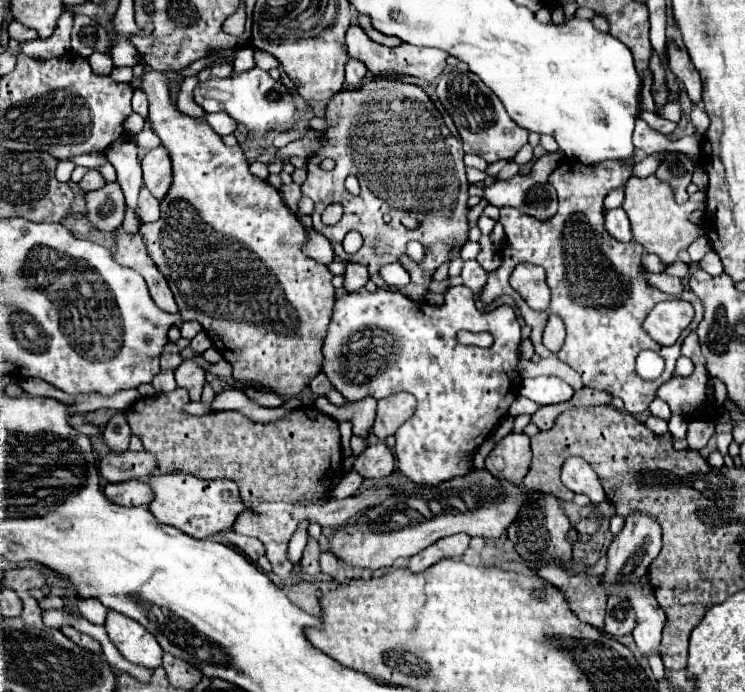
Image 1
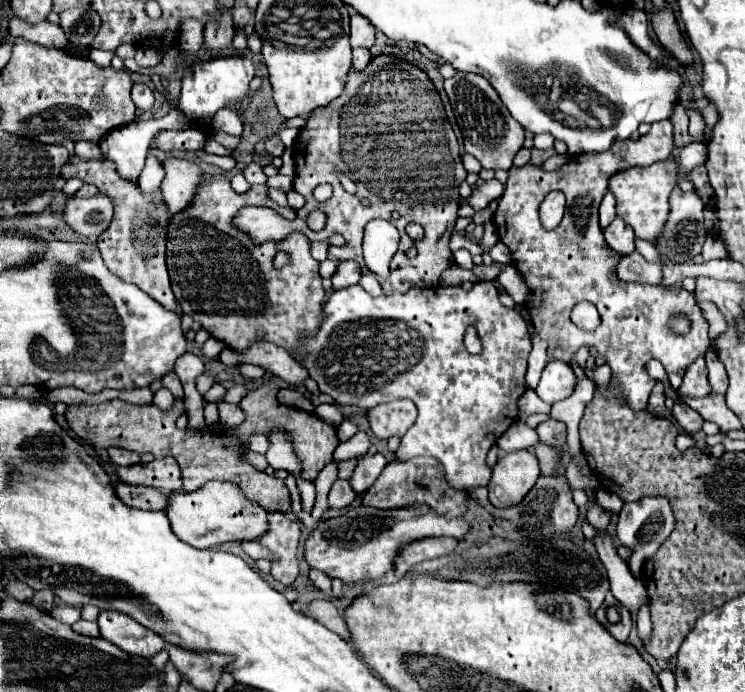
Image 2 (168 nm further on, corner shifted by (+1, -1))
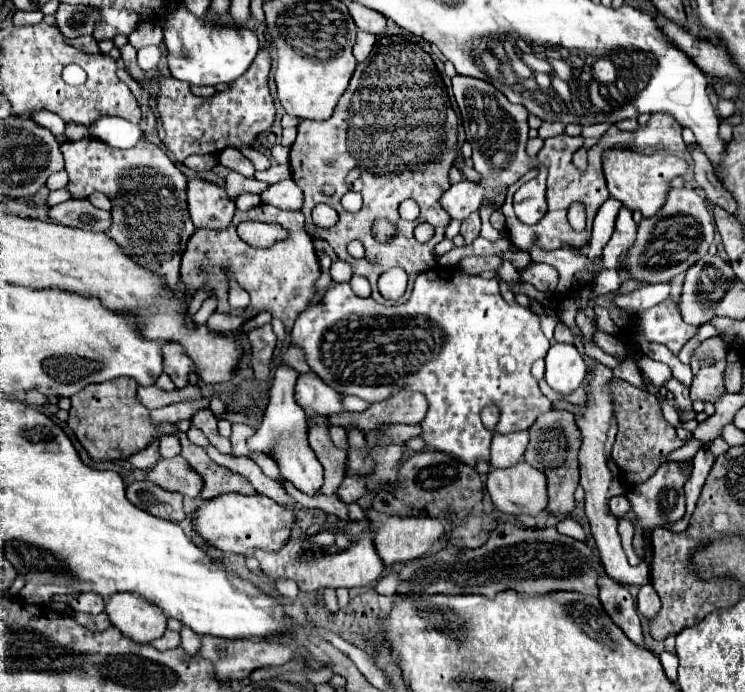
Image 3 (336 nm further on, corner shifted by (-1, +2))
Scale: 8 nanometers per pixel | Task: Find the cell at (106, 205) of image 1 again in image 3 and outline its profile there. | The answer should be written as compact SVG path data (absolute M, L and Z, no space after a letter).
M67 200L49 208L49 218L63 226L79 228L79 230L109 230L111 214L99 208L93 208L89 200Z

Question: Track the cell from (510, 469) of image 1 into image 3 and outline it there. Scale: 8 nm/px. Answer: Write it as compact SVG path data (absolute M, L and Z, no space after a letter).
M519 462L505 470L491 470L487 478L487 490L495 508L505 514L537 516L547 510L547 478L527 462Z

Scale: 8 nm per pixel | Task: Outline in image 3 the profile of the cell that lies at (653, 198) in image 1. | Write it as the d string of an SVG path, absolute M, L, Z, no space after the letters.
M609 148L607 152L603 152L603 172L611 196L629 210L641 210L645 218L655 216L663 208L669 180L683 176L685 170L687 162L669 152L655 152L651 156L643 156L631 148Z

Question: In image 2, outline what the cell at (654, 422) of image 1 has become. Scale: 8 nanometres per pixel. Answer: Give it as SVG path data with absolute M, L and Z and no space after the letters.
M657 383L657 387L651 393L649 399L649 411L653 411L655 415L663 415L665 411L665 397L663 397L663 383Z

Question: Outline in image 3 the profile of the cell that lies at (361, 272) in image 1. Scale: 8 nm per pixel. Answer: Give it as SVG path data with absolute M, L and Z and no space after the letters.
M337 260L337 262L331 264L331 278L333 278L333 282L349 282L351 274L353 272L351 272L349 264L345 264L341 260Z

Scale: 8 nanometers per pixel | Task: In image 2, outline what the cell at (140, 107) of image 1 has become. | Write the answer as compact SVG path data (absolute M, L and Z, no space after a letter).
M145 83L133 85L133 103L141 111L149 111L153 107L153 91Z

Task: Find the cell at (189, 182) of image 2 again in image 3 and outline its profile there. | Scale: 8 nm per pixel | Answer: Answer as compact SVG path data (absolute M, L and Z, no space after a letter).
M201 178L189 180L187 202L195 228L223 230L231 224L231 218L235 214L235 204L227 198L225 188Z

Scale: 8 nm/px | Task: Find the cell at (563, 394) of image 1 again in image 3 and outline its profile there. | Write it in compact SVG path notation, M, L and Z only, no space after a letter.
M553 344L545 356L545 362L547 362L545 380L553 390L569 394L583 384L587 366L575 346Z

